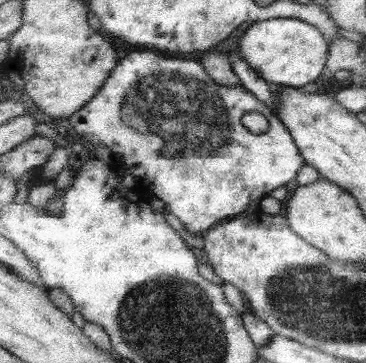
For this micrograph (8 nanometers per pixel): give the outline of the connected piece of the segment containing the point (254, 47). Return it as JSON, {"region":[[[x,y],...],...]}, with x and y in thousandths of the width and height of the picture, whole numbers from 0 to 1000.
{"region":[[[743,50],[697,61],[667,96],[656,138],[683,179],[746,234],[836,240],[899,198],[904,121],[885,85],[825,52]]]}

